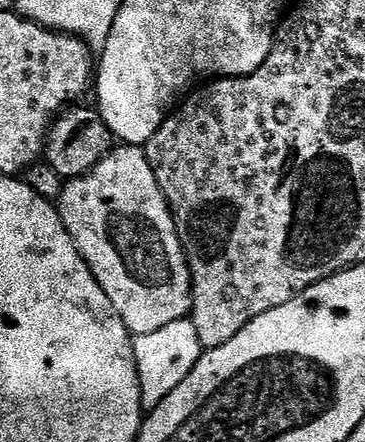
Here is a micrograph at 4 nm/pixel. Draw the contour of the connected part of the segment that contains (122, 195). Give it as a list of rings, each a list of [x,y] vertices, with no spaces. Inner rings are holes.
[[[119,144],[111,149],[85,177],[71,177],[63,184],[56,208],[96,283],[100,283],[104,295],[108,295],[112,307],[131,334],[160,331],[160,327],[183,320],[189,314],[190,268],[178,238],[174,216],[160,191],[154,168],[148,163],[145,148]]]

